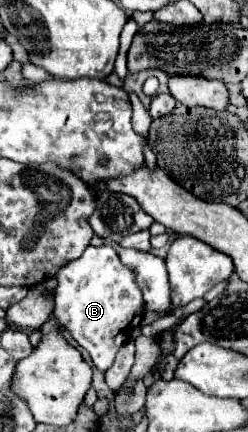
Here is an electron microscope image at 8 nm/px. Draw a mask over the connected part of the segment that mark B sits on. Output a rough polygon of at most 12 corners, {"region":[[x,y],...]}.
{"region":[[113,242],[55,278],[55,316],[107,372],[143,320]]}

